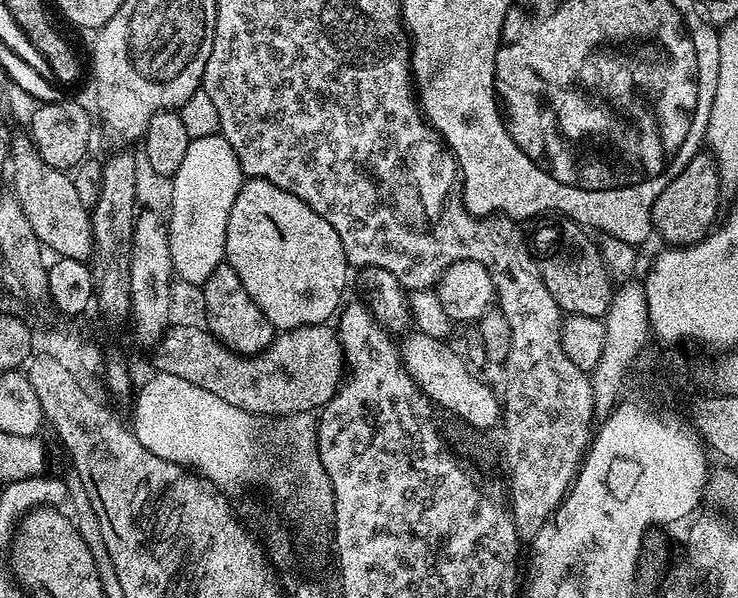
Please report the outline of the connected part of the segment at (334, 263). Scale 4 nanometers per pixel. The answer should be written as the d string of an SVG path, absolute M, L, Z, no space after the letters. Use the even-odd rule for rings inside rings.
M245 179L238 190L226 225L224 259L234 274L238 274L238 282L246 286L246 294L254 298L254 306L258 306L258 310L262 310L262 314L266 314L272 323L273 329L280 332L315 324L327 325L339 313L345 299L343 296L348 288L350 265L346 250L342 250L342 238L334 226L330 226L326 218L314 214L302 198L294 198L294 194L265 180Z

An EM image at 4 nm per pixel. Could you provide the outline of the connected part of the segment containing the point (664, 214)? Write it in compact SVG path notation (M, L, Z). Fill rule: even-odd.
M701 150L694 158L690 158L690 162L673 178L670 186L666 186L662 194L658 194L652 207L652 227L655 235L660 235L665 240L663 243L668 246L698 243L703 236L713 231L721 215L720 196L722 197L722 189L716 160L711 152Z

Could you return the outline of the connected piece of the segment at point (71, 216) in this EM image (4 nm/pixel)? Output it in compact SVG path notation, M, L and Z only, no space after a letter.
M24 134L24 136L13 135L11 164L11 191L16 193L22 210L26 210L26 218L30 218L30 226L34 226L34 234L39 238L41 245L48 250L53 248L57 257L65 256L66 258L74 258L85 262L91 261L92 244L94 243L92 214L86 206L82 206L82 198L78 198L75 179L63 168L55 168L46 162L42 162L38 150L32 144L32 137L28 134Z

